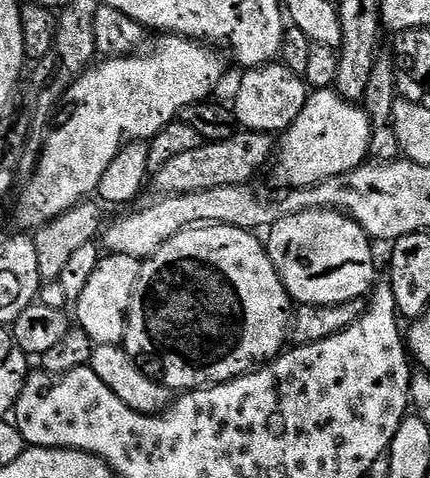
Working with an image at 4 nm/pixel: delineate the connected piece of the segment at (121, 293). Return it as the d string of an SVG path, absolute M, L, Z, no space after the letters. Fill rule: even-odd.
M109 253L102 256L101 261L95 267L83 295L79 295L75 303L76 324L83 331L87 331L94 345L121 345L124 342L129 304L141 274L141 266L142 262L136 257L122 253Z

